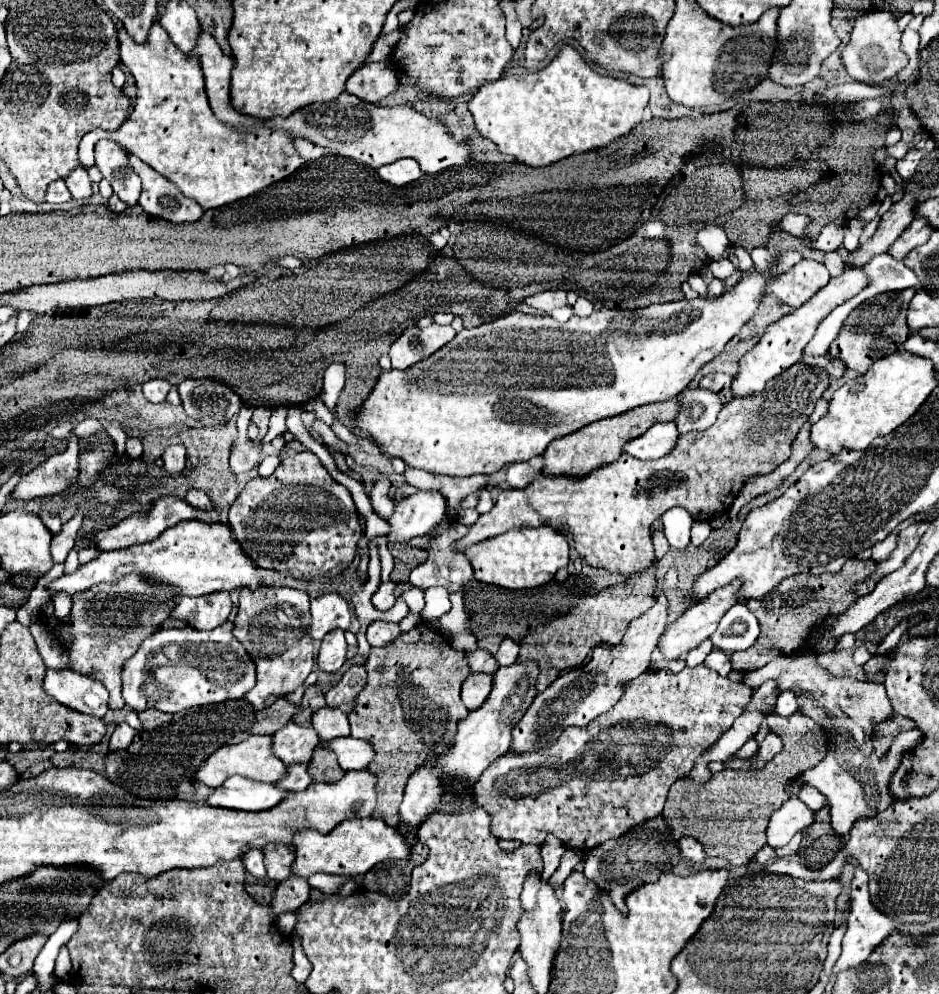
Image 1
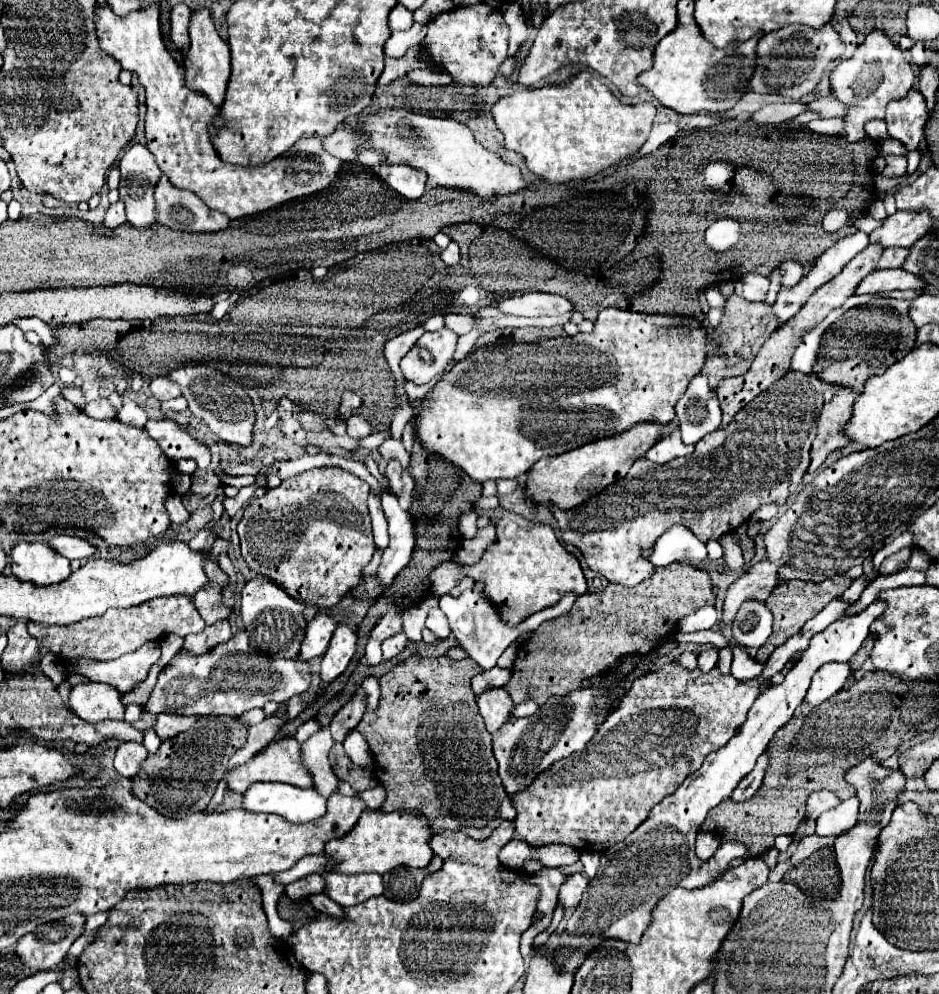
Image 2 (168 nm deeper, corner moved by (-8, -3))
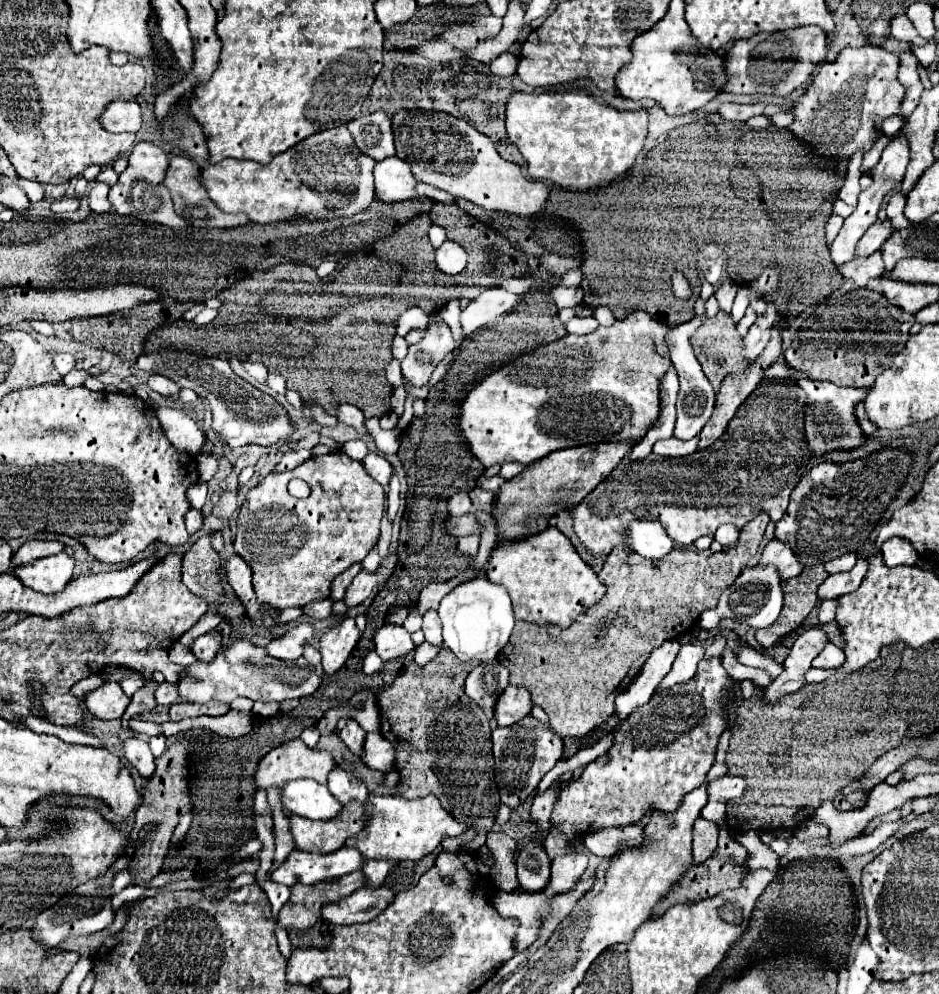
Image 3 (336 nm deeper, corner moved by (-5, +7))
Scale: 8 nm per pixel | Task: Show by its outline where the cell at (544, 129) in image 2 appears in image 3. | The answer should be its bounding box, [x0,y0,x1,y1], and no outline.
[505,89,647,189]

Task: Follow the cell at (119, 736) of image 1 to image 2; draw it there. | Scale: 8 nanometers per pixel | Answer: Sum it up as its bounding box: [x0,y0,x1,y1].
[114,743,148,779]

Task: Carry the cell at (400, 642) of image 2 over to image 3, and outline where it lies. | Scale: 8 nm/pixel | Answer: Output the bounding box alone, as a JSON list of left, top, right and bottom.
[375,625,415,661]

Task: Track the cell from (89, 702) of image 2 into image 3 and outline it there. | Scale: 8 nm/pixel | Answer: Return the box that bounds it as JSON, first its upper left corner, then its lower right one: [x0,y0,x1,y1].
[83,681,129,719]

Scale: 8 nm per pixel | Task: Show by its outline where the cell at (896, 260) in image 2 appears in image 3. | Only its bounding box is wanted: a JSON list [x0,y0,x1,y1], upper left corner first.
[841,251,885,287]

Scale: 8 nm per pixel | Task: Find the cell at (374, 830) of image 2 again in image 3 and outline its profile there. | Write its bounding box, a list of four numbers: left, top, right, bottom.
[345,795,469,861]

